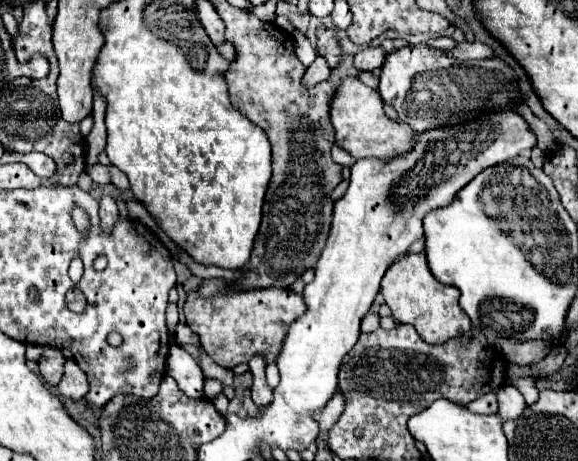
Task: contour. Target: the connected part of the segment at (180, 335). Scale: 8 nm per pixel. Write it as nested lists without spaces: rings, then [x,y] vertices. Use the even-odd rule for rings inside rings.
[[[178,324],[176,328],[176,344],[194,344],[194,346],[200,346],[198,342],[198,336],[186,326],[186,324]]]

